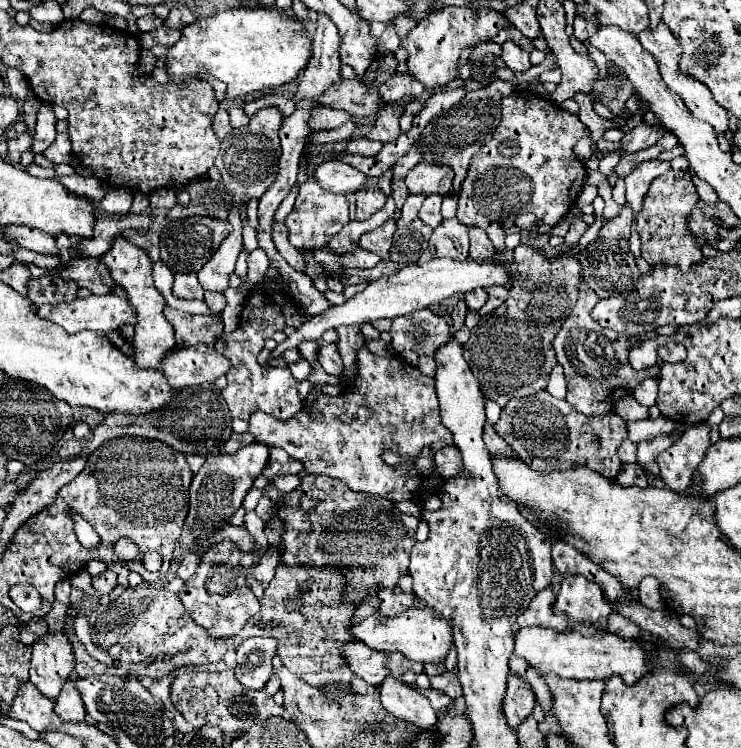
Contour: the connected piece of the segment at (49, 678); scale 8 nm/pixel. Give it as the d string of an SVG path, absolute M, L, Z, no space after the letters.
M65 632L45 634L33 644L31 684L49 700L57 700L65 680L75 668L71 640Z

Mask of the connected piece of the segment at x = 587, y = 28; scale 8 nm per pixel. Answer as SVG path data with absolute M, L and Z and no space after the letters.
M575 16L575 22L573 22L573 36L577 36L579 42L585 44L585 42L587 42L587 36L593 36L595 32L597 32L597 24L595 24L595 22Z

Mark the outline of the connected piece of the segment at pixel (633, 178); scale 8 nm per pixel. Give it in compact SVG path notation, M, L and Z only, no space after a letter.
M645 160L641 162L629 176L625 176L625 186L627 186L627 202L631 204L633 212L637 212L641 208L643 196L651 184L653 178L661 176L663 172L667 172L671 168L671 162L663 162L663 160Z

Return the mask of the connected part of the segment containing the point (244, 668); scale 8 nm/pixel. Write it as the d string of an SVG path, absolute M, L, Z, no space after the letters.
M259 638L253 644L241 644L239 660L235 666L235 678L241 686L251 690L261 690L271 678L271 658L275 654L273 642L263 642Z

